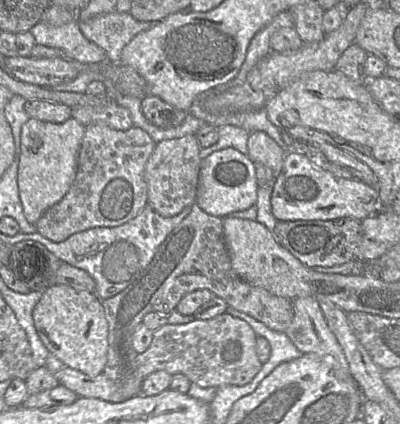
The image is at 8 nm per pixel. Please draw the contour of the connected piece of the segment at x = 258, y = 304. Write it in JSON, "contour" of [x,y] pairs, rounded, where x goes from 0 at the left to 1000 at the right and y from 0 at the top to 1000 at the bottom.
{"contour":[[[485,481],[470,509],[438,535],[398,580],[380,616],[358,642],[305,689],[255,708],[270,764],[270,828],[258,882],[288,901],[323,892],[338,875],[338,854],[345,837],[330,816],[330,790],[360,745],[380,736],[423,741],[438,731],[458,698],[503,682],[523,684],[535,698],[558,705],[570,724],[628,745],[690,783],[710,785],[733,752],[728,705],[690,698],[660,679],[628,672],[588,644],[560,566],[558,514],[528,509]]]}

